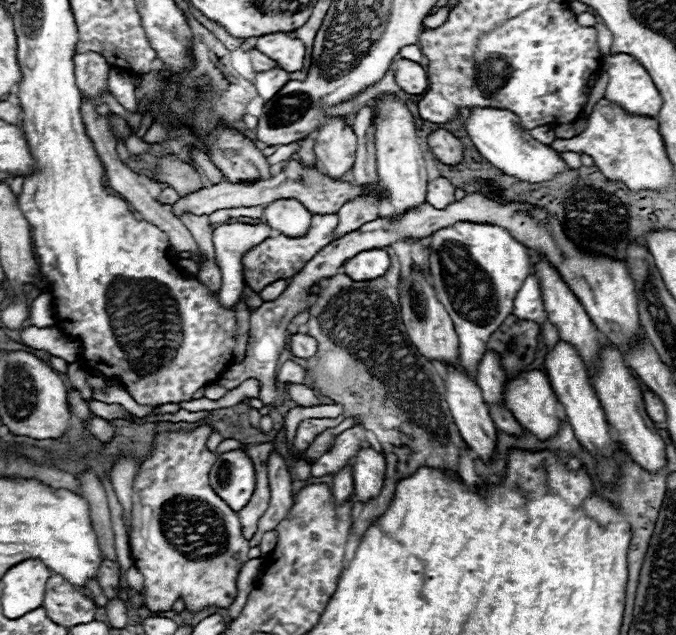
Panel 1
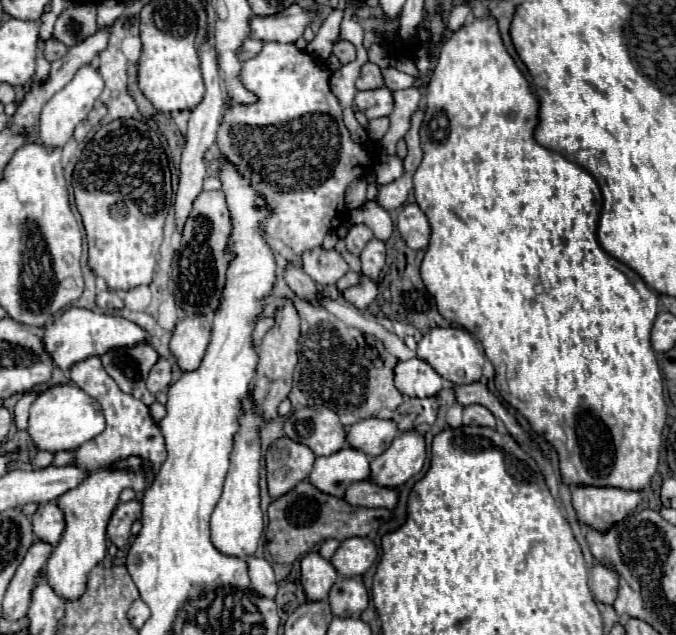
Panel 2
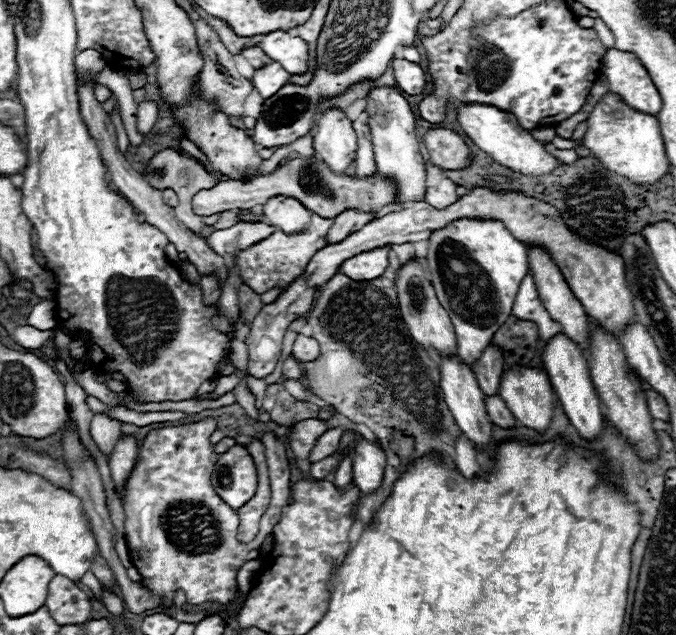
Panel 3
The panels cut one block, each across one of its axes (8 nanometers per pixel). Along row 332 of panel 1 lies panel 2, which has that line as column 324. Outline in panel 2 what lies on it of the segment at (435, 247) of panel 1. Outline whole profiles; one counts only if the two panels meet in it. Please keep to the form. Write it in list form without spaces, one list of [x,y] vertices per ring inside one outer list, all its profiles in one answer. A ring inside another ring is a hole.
[[[354,448],[338,450],[332,456],[320,456],[314,462],[310,482],[326,494],[342,498],[352,482],[368,480],[370,460]]]

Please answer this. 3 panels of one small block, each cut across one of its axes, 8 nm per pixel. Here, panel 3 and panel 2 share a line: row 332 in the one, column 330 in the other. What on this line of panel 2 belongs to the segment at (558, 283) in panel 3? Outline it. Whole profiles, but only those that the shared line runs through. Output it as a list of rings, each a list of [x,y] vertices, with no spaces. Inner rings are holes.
[[[310,552],[302,558],[302,588],[308,600],[326,600],[336,578],[334,566],[318,552]]]

